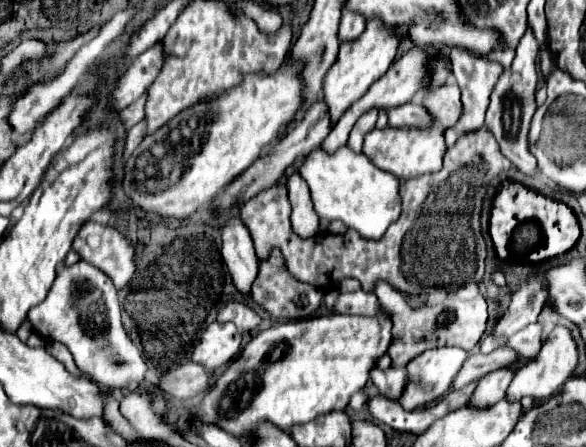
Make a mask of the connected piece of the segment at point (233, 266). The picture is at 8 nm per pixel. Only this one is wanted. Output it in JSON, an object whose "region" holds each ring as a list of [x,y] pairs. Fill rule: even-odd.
{"region":[[[232,216],[222,230],[222,258],[228,266],[228,272],[232,276],[232,282],[238,292],[244,296],[250,296],[250,288],[258,276],[260,260],[254,252],[250,232],[246,232],[246,226],[242,220]]]}

